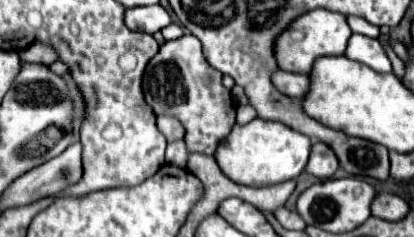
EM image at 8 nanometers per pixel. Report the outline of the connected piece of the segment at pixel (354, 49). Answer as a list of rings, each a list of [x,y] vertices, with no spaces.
[[[351,35],[347,49],[345,49],[345,57],[359,61],[363,65],[369,65],[371,69],[375,69],[379,73],[391,71],[391,61],[387,59],[381,43],[377,39],[365,37],[365,35]]]

